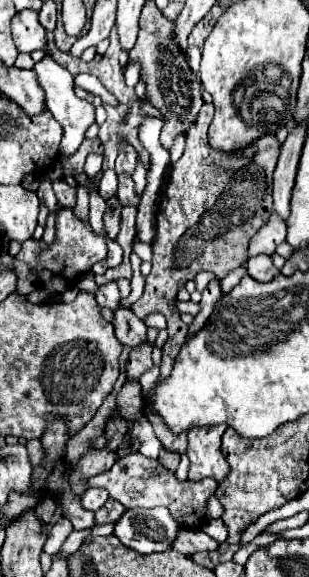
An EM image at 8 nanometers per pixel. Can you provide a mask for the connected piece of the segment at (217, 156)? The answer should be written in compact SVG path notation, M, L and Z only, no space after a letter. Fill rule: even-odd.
M204 103L198 121L188 129L186 133L186 151L184 155L172 163L168 183L160 195L158 207L156 207L156 235L152 241L152 273L146 277L144 295L132 305L132 311L144 319L148 313L162 313L168 321L168 341L162 347L162 359L160 363L160 379L166 379L172 371L174 359L180 353L186 337L188 337L188 325L182 323L180 311L176 309L176 293L186 285L186 281L194 279L200 271L212 271L218 279L226 277L232 269L240 267L246 261L248 253L248 241L250 237L268 221L268 215L272 211L272 173L278 161L280 143L274 135L264 135L258 141L254 141L248 149L242 149L234 155L218 153L208 145L208 127L214 115L214 105Z

